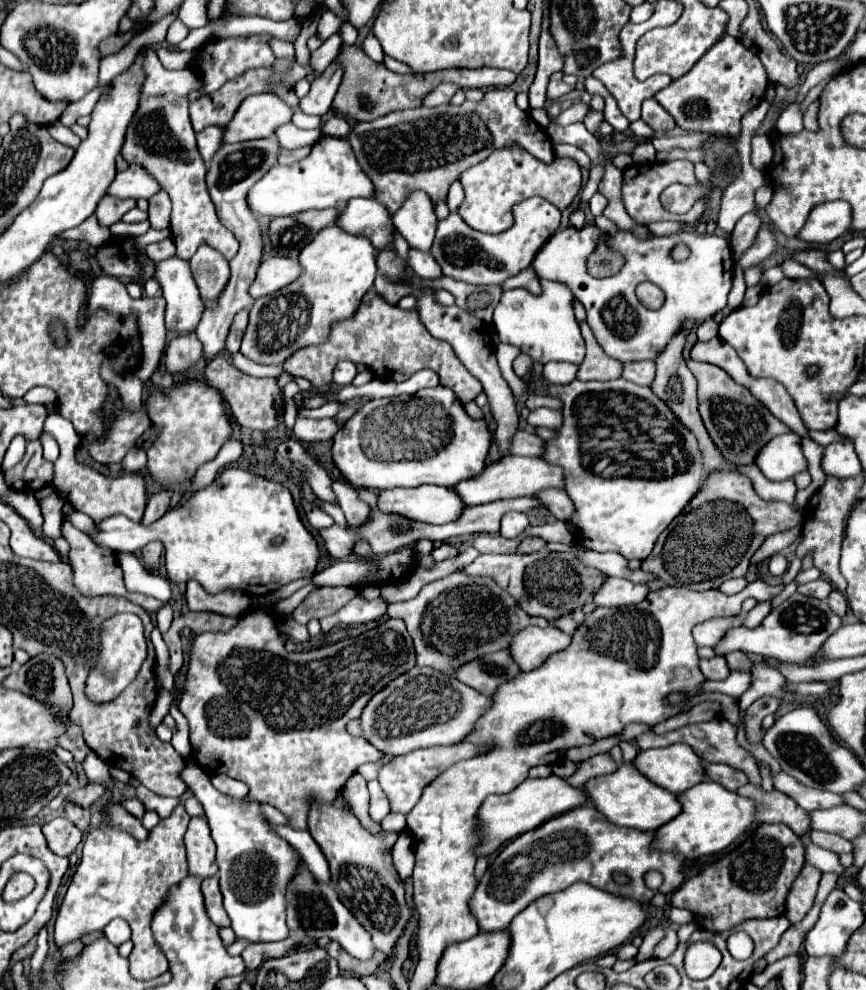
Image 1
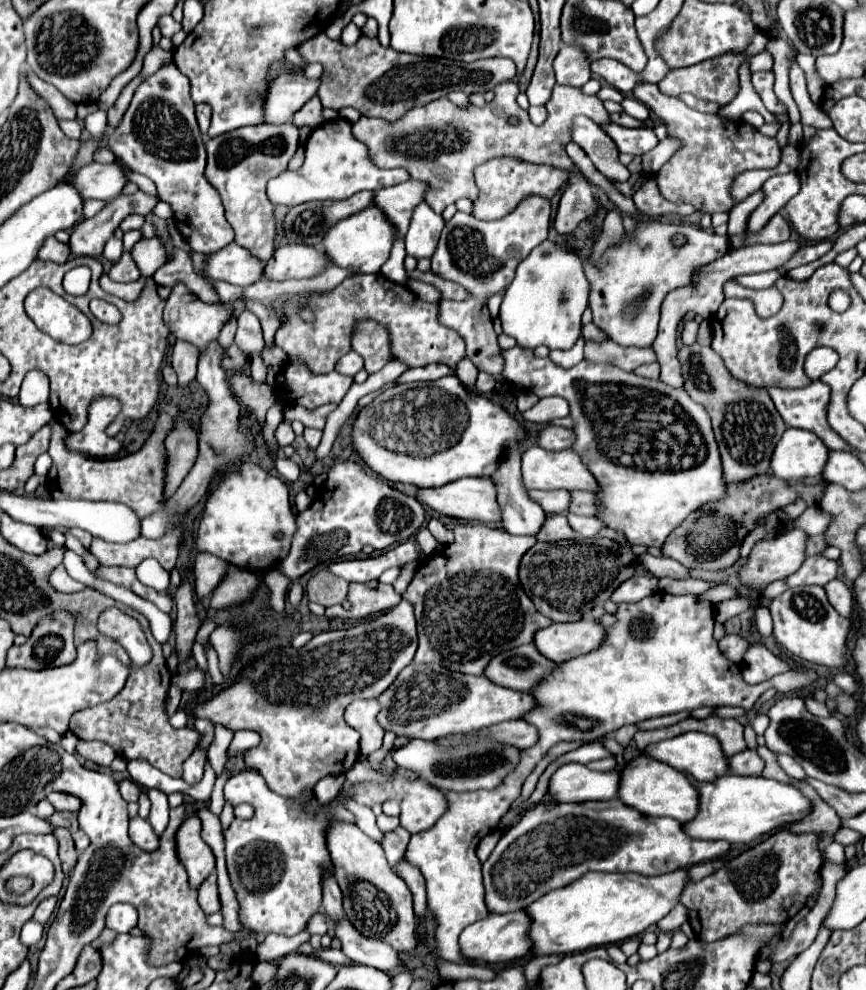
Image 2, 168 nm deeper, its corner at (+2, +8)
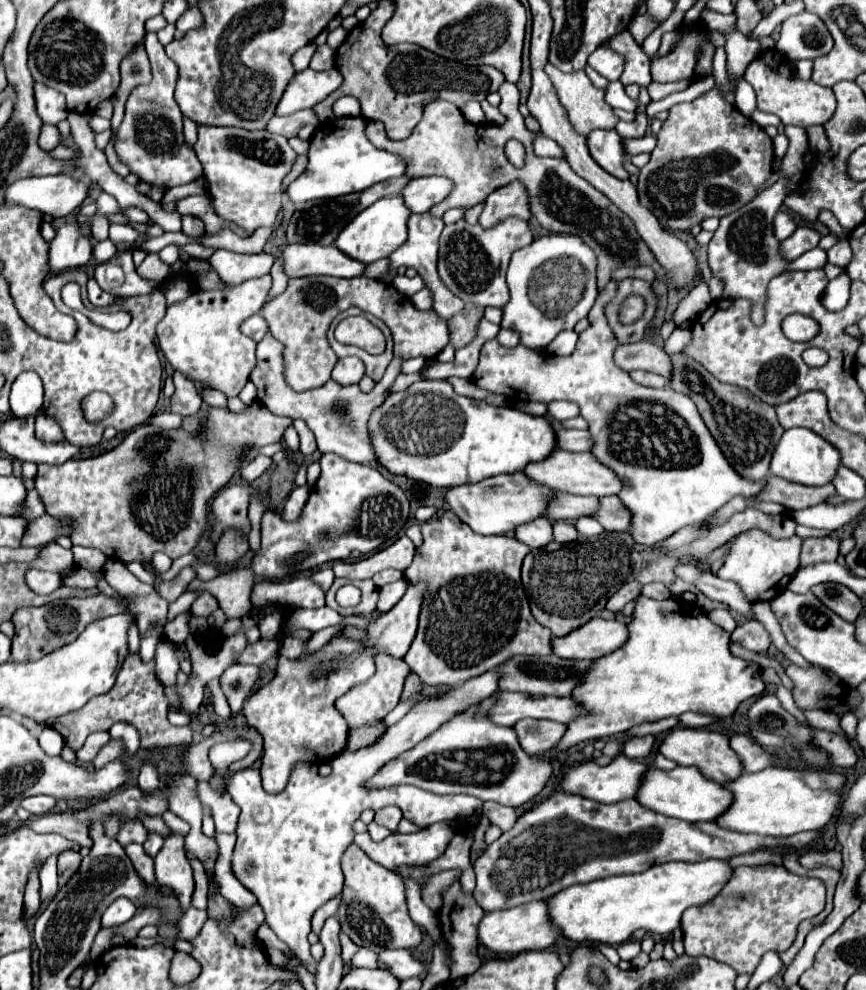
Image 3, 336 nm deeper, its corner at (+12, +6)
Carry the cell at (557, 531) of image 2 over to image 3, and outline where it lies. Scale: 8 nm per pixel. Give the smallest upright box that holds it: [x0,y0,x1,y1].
[552,521,578,543]

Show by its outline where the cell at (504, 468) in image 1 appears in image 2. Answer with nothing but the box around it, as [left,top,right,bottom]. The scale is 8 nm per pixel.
[522,447,598,491]

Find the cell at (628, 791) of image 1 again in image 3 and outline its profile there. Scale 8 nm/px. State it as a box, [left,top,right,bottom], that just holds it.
[636,765,732,821]

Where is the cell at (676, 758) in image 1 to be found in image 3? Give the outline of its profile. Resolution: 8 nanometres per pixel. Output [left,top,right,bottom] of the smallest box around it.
[658,727,742,783]

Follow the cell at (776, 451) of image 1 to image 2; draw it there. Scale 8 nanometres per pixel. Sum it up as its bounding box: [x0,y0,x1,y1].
[772,429,830,481]

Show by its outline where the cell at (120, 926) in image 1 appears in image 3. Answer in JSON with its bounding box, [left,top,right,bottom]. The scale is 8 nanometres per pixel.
[102,897,136,927]

